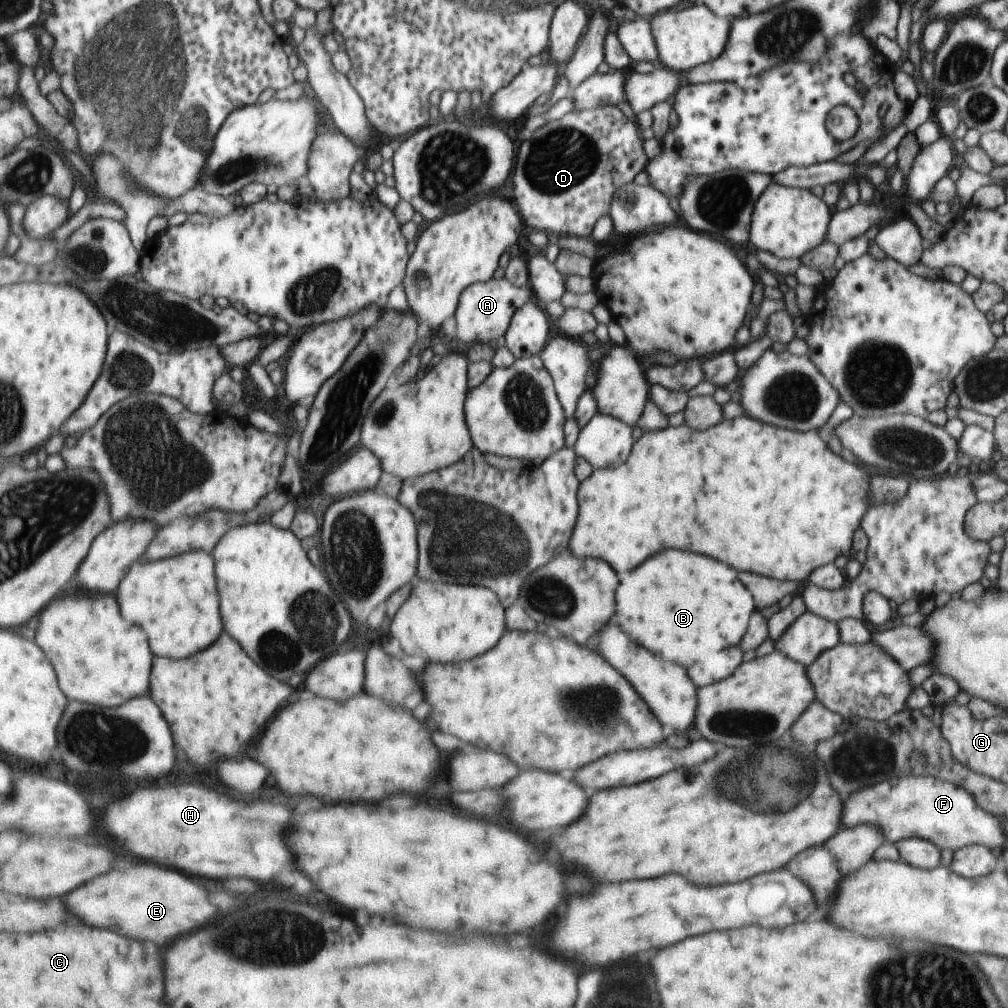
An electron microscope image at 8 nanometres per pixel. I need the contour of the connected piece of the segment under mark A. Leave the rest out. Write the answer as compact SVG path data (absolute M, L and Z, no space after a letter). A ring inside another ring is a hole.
M505 277L470 284L459 294L457 306L453 312L456 327L453 347L464 347L471 343L487 343L503 336L511 324L512 316L531 298L534 298L534 295L529 285L513 286L505 280Z

